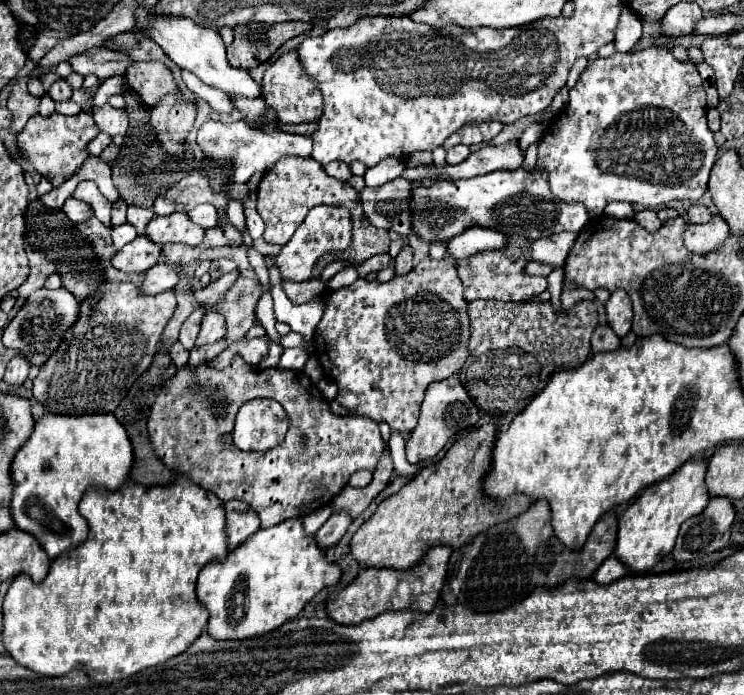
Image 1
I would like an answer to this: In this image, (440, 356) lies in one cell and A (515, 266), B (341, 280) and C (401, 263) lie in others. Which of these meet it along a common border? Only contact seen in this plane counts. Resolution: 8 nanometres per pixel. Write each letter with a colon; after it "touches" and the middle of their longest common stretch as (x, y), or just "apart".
A: touches (460, 281)
B: touches (343, 285)
C: touches (405, 273)

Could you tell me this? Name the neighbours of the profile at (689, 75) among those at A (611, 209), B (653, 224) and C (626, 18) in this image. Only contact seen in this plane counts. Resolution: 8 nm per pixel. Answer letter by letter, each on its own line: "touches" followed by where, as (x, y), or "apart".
A: touches (618, 200)
B: touches (647, 208)
C: touches (621, 52)

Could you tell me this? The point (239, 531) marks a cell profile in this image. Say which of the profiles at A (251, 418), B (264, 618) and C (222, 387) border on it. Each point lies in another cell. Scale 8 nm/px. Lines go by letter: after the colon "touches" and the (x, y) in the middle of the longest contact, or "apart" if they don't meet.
A: apart
B: touches (245, 539)
C: touches (248, 505)

